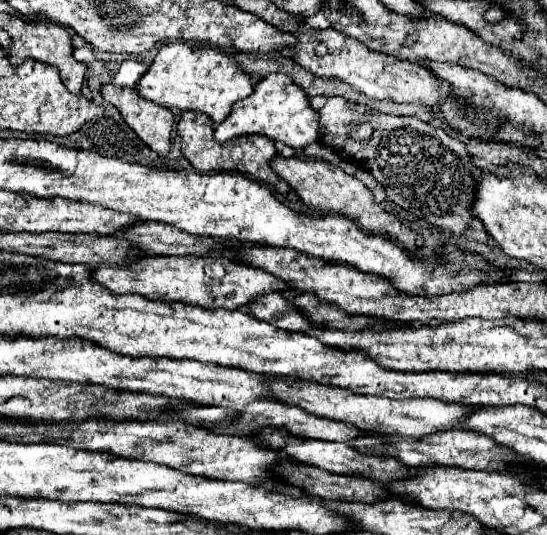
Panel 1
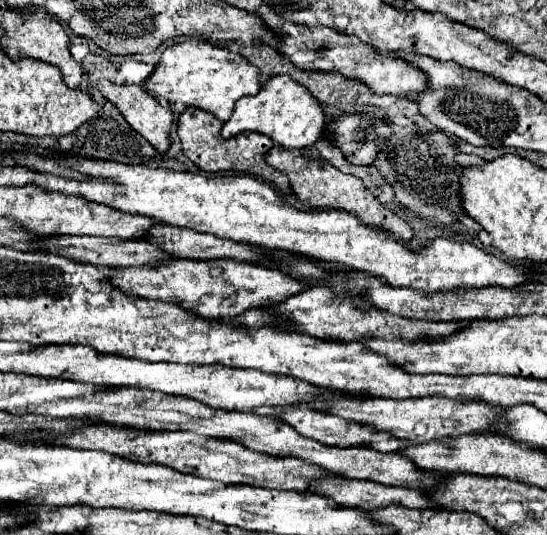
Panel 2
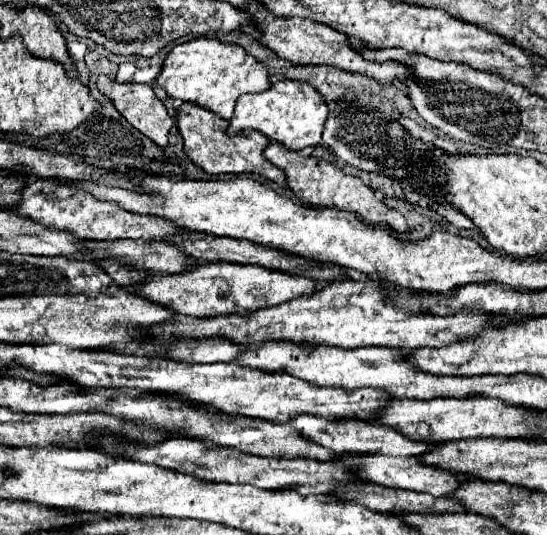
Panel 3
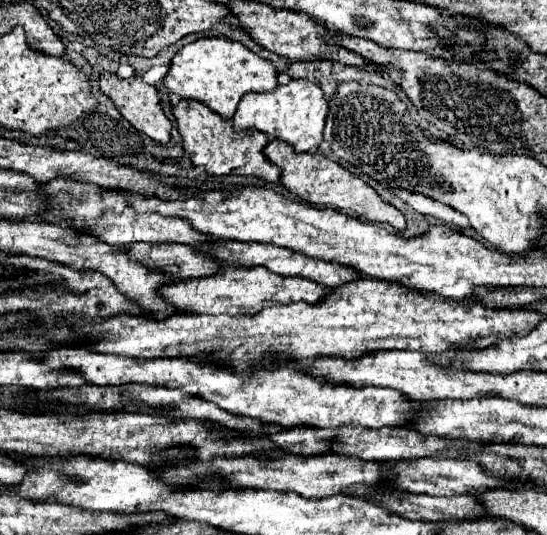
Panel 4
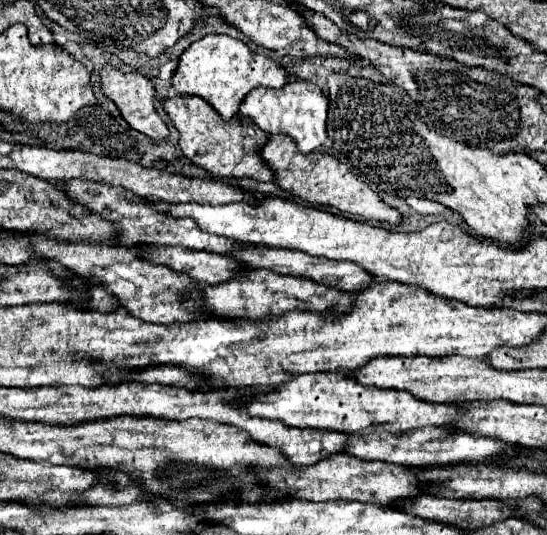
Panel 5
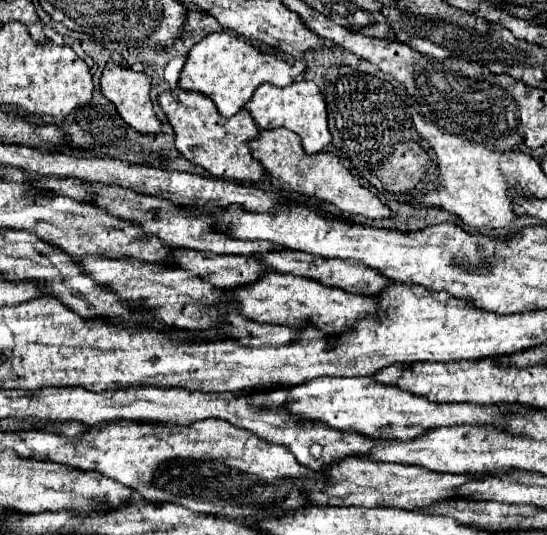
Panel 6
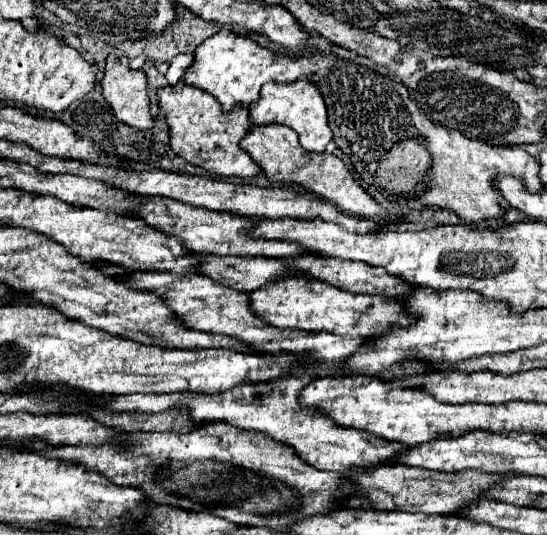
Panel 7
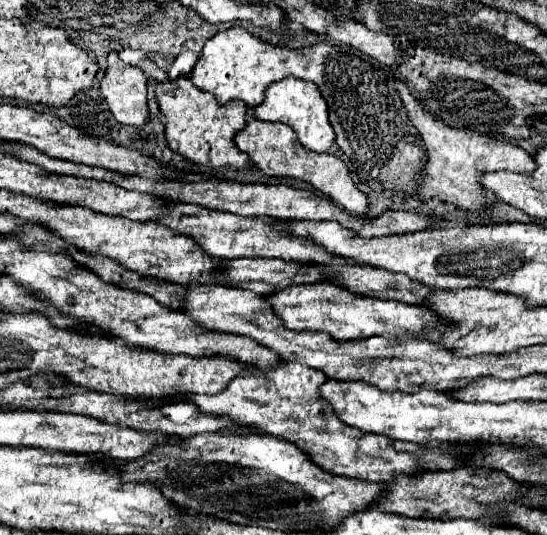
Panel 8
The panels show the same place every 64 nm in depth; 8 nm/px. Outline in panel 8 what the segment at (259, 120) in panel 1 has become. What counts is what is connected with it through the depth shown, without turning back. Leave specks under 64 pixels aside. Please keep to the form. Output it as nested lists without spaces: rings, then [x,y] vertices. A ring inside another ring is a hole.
[[[284,78],[272,84],[272,88],[266,92],[266,100],[254,108],[254,116],[258,120],[288,124],[296,132],[298,142],[312,152],[328,152],[334,144],[334,130],[328,120],[328,105],[312,82],[300,78]]]

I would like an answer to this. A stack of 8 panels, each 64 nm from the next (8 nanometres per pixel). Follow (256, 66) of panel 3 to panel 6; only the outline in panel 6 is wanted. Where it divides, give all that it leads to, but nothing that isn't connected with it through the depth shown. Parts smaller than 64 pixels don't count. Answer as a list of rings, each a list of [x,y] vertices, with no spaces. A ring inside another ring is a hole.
[[[220,32],[220,34],[210,34],[206,38],[202,38],[188,54],[188,62],[182,70],[182,78],[178,82],[178,86],[186,88],[186,90],[196,90],[202,94],[208,94],[214,104],[218,106],[220,114],[230,118],[232,114],[236,114],[240,108],[244,108],[244,104],[252,98],[254,90],[268,82],[274,86],[288,86],[298,78],[298,72],[306,70],[306,62],[298,60],[292,66],[282,60],[276,58],[274,54],[268,52],[260,52],[256,46],[252,46],[250,42],[228,34],[228,32]]]

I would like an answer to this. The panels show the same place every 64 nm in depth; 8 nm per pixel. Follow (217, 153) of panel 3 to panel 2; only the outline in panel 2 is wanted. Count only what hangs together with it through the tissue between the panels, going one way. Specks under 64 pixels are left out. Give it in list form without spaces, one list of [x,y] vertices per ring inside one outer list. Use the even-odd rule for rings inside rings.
[[[188,106],[186,112],[180,114],[178,118],[178,136],[182,140],[182,150],[184,154],[204,172],[226,172],[226,170],[244,170],[246,174],[256,174],[268,182],[272,182],[276,188],[280,188],[284,194],[292,192],[290,190],[290,182],[288,178],[274,170],[272,166],[266,164],[264,156],[266,152],[274,146],[272,140],[264,134],[258,134],[258,132],[244,132],[244,134],[238,134],[234,138],[222,138],[220,134],[220,120],[200,108],[192,108]]]

